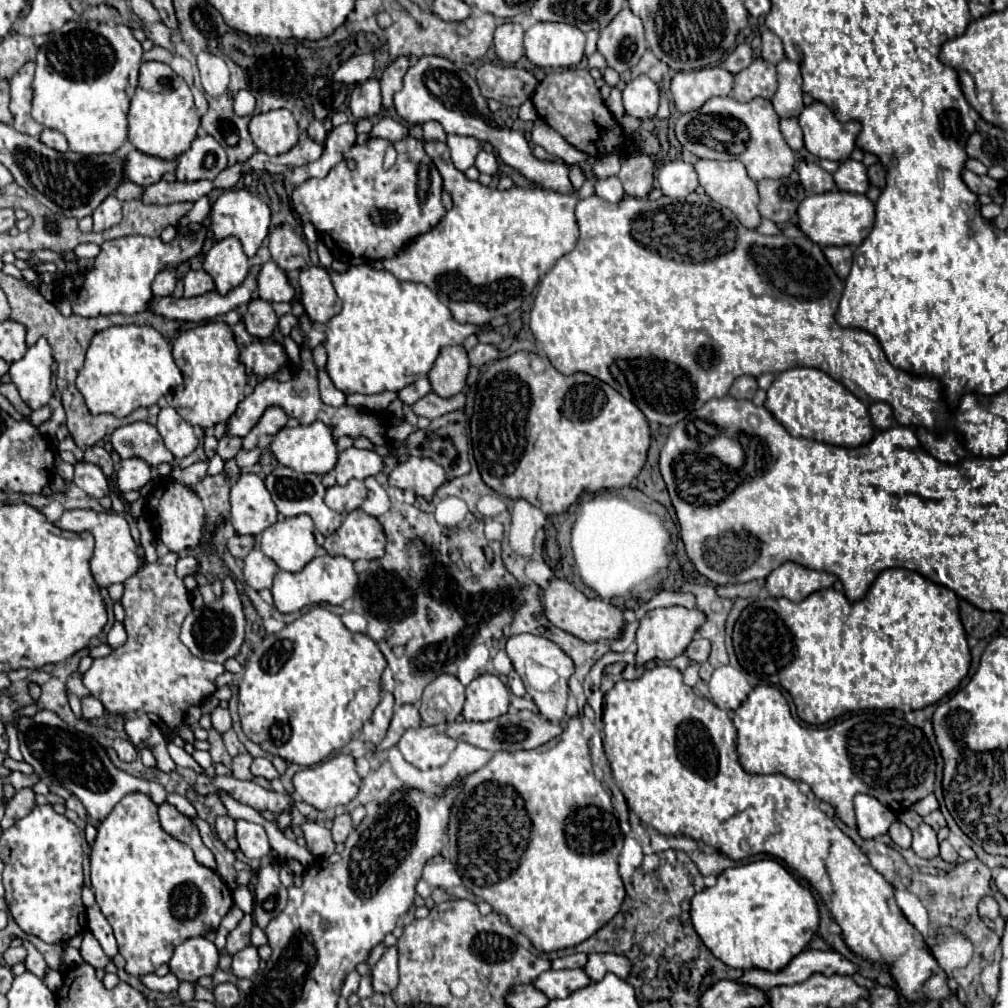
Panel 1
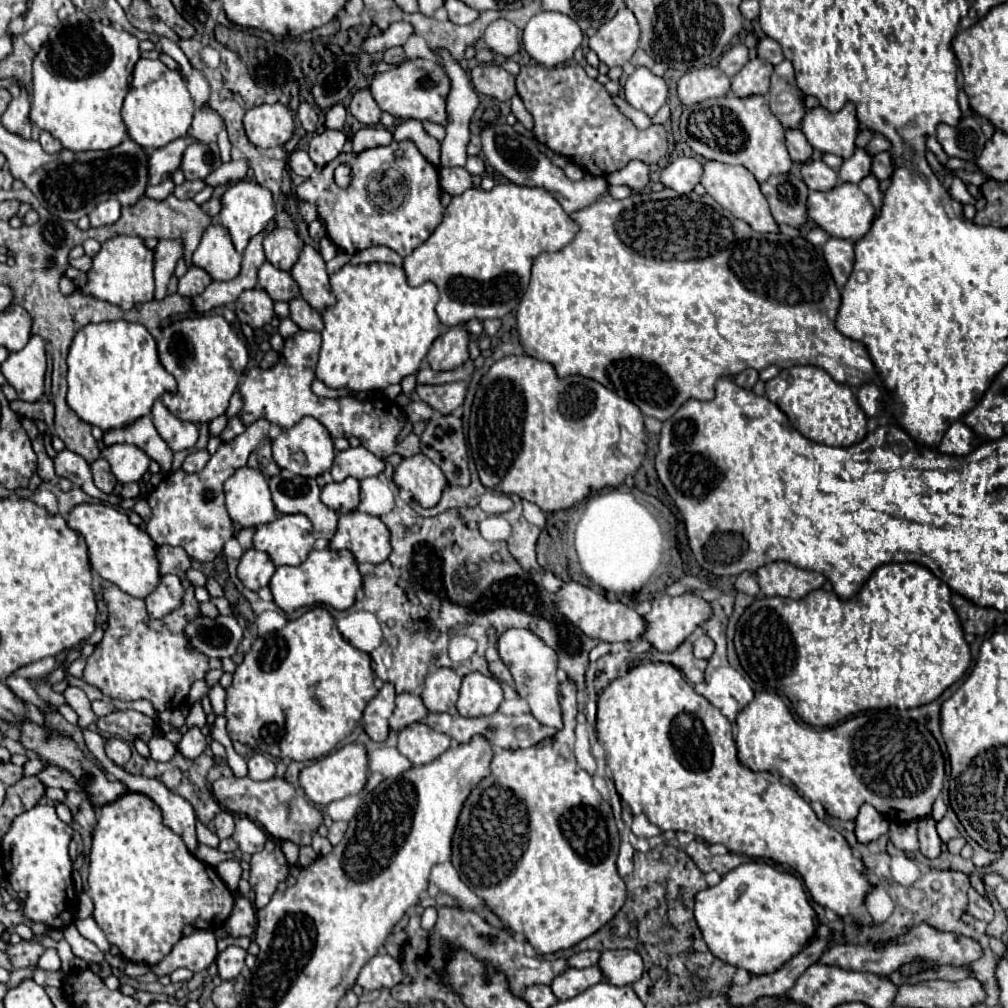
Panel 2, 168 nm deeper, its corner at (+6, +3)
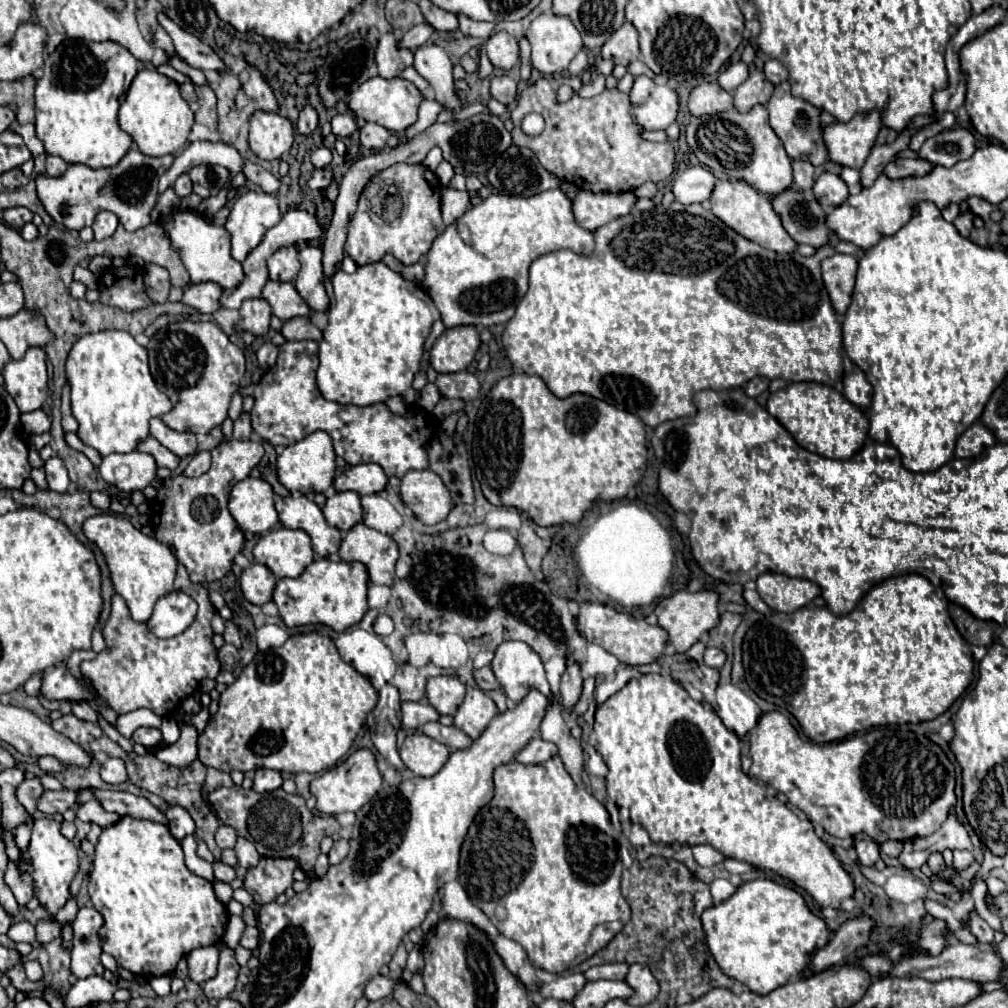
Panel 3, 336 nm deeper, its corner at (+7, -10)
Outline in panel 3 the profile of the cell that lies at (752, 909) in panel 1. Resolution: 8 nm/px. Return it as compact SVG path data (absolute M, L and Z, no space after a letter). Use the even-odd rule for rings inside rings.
M765 878L741 884L729 900L707 908L701 922L705 942L719 968L761 996L789 980L797 980L813 952L829 940L825 922L809 912L799 892Z

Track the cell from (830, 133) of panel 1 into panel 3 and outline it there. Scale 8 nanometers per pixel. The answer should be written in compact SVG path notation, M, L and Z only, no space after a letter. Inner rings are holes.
M879 112L857 114L849 122L835 122L823 128L827 156L839 166L859 170L875 144L875 136L881 128Z

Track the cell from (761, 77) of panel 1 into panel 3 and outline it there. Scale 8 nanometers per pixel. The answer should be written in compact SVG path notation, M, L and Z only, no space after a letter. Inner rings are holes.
M755 70L749 74L749 78L733 92L735 108L739 112L749 112L755 104L767 104L769 96L773 92L773 84L765 78L761 70Z

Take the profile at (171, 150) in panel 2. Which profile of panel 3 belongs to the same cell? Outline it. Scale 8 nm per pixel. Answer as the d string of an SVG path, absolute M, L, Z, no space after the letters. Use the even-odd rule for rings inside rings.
M191 142L175 156L175 162L171 164L171 168L161 176L159 194L163 194L167 188L171 188L181 174L189 172L193 166L199 166L199 164L221 164L231 174L237 174L243 166L243 158L233 146L223 144L223 142L215 142L215 144Z

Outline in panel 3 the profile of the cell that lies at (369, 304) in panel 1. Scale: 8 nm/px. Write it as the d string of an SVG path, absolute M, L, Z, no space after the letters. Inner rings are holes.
M383 262L359 266L357 272L333 274L335 306L329 310L329 324L319 344L317 386L325 400L339 404L369 406L391 396L417 402L419 392L411 388L423 358L425 336L439 318L429 294Z

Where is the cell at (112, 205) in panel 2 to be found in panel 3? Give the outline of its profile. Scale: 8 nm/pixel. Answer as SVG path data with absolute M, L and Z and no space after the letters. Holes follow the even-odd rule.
M99 212L93 222L95 240L105 240L113 236L113 232L117 230L117 224L119 224L119 218L113 212Z

